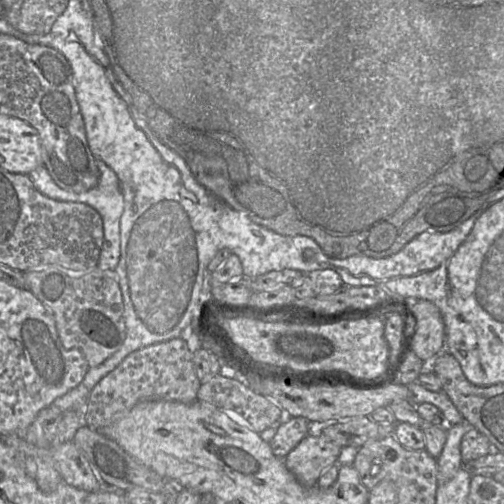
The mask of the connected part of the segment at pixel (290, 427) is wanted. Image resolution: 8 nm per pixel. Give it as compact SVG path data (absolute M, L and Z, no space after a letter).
M291 418L280 425L270 441L275 456L284 459L306 436L309 435L310 422L305 418Z

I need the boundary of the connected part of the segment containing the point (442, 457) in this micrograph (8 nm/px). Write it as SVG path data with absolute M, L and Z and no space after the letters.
M466 420L458 425L447 425L446 442L441 454L436 458L438 484L450 481L462 468L461 441L466 432L474 428Z

